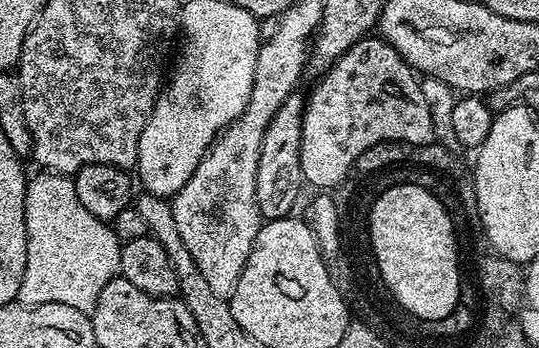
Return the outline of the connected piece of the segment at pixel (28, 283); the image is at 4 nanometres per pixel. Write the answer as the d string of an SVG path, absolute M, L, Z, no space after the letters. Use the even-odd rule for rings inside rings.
M51 171L31 178L24 214L28 217L28 258L19 300L25 305L66 303L95 310L101 291L120 273L122 242L111 224L87 208L71 176Z

